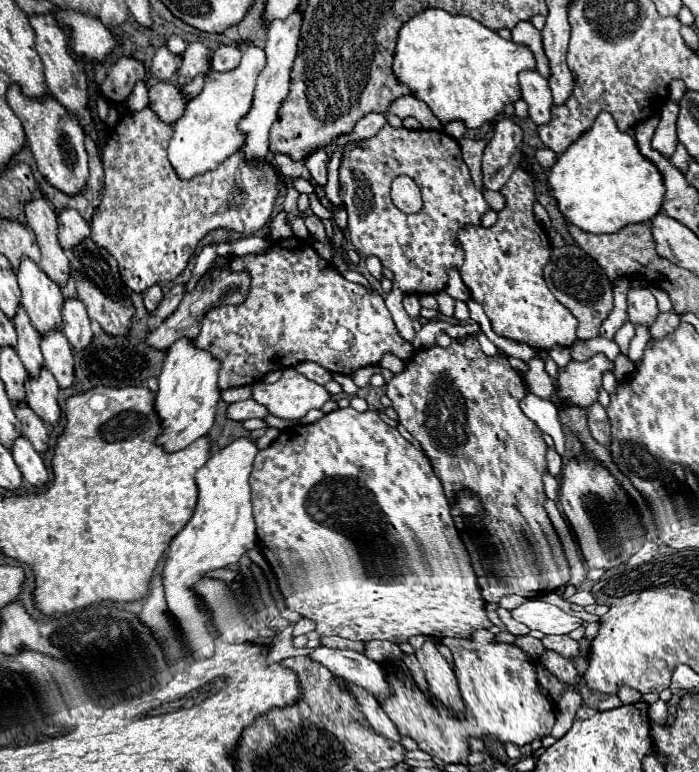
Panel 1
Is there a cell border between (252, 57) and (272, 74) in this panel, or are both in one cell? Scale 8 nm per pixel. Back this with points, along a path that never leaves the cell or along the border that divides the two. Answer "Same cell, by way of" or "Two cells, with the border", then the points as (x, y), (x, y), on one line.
Two cells, with the border (239, 147), (243, 144), (244, 135), (240, 132), (237, 125), (251, 110), (257, 79), (266, 65), (264, 49)

